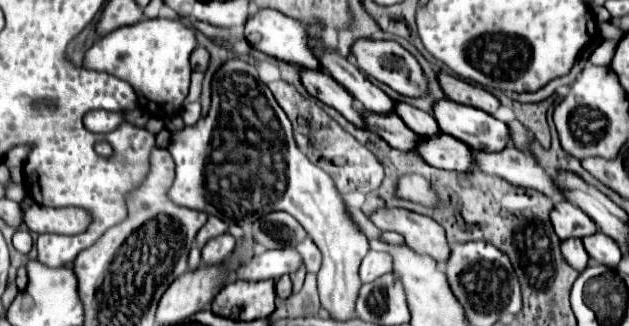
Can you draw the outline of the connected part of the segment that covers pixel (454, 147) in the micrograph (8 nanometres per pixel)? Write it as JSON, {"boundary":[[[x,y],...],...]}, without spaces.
{"boundary":[[[439,134],[421,138],[417,152],[421,152],[421,158],[435,168],[455,172],[473,172],[477,168],[471,148],[461,140],[453,140],[453,136]]]}

